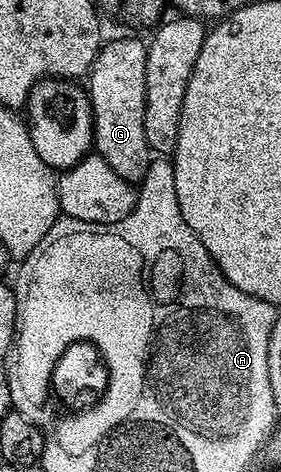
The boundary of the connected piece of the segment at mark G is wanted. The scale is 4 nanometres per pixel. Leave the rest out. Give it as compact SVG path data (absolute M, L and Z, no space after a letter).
M138 38L107 41L99 50L88 75L90 107L94 113L93 149L116 176L131 184L141 183L152 161L148 136L144 136L146 47L147 43Z

